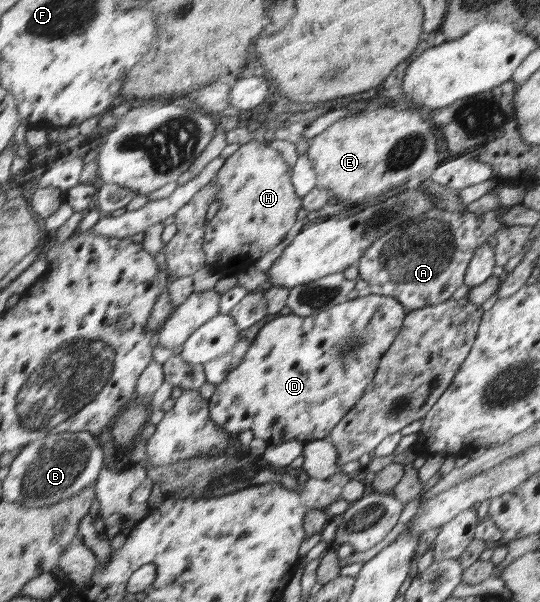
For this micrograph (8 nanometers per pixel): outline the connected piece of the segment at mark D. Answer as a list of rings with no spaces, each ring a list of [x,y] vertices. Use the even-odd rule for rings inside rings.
[[[372,293],[364,297],[344,301],[344,303],[335,305],[330,309],[321,309],[318,313],[308,317],[302,317],[300,314],[291,312],[290,314],[281,315],[280,317],[276,317],[276,319],[272,319],[272,321],[266,323],[266,325],[259,330],[257,337],[249,346],[240,365],[238,365],[234,371],[230,371],[227,375],[227,379],[224,379],[220,385],[216,386],[216,392],[209,400],[210,418],[212,418],[220,428],[224,428],[224,430],[230,434],[237,435],[243,431],[253,431],[253,437],[264,439],[266,445],[268,445],[272,452],[280,443],[284,443],[285,441],[298,440],[304,441],[307,444],[308,442],[325,438],[332,431],[332,428],[336,426],[338,421],[340,421],[342,417],[348,413],[348,410],[354,407],[356,402],[364,395],[366,387],[369,387],[369,383],[372,381],[378,369],[382,355],[384,355],[384,353],[388,351],[388,347],[394,343],[396,335],[398,335],[400,328],[402,328],[404,317],[406,317],[404,305],[396,300],[396,298]]]

